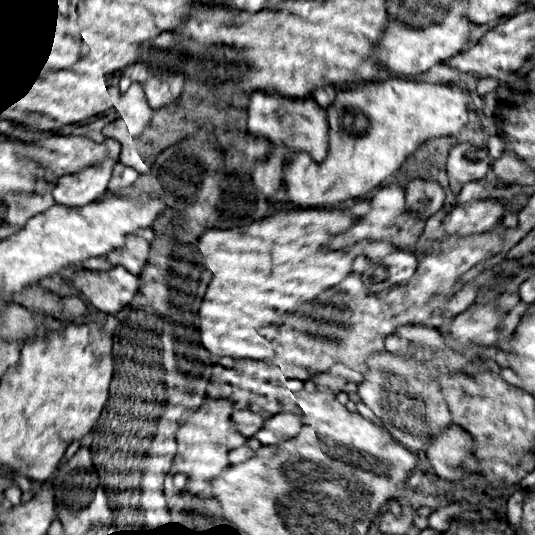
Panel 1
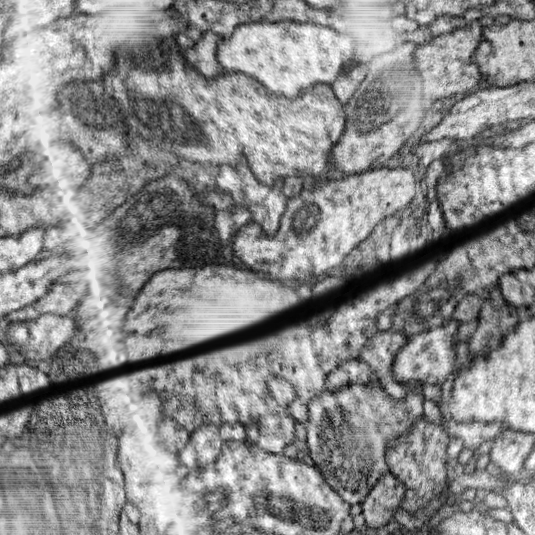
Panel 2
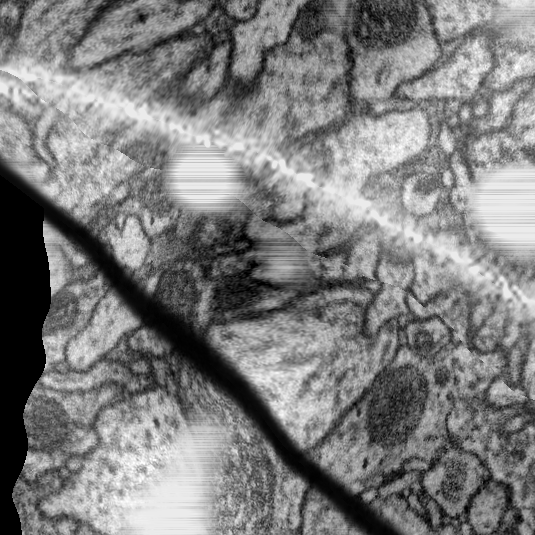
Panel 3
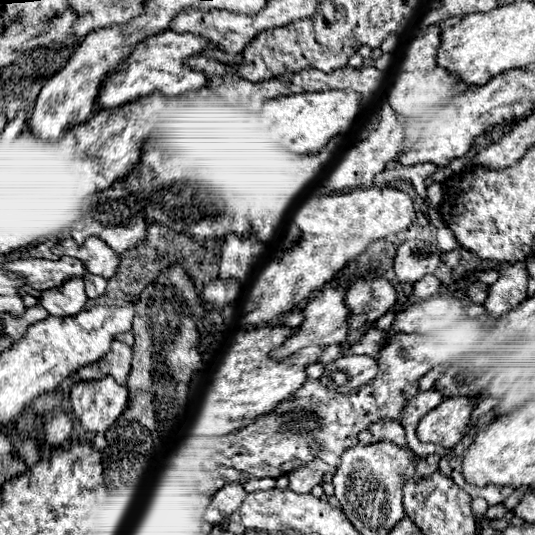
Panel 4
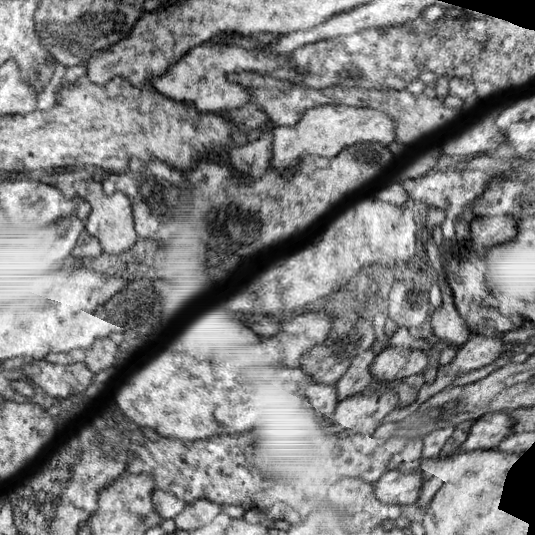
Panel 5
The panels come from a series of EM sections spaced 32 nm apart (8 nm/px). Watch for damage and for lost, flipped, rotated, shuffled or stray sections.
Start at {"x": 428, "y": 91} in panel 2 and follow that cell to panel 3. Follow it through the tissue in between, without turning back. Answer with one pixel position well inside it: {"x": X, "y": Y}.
{"x": 453, "y": 7}

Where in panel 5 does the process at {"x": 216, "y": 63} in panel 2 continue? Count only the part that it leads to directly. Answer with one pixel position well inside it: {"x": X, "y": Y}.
{"x": 255, "y": 159}

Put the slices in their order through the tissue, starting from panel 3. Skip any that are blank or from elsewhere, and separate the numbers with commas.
3, 5, 1, 4, 2

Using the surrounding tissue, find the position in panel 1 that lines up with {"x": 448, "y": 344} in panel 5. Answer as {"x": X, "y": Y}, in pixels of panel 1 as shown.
{"x": 519, "y": 187}

